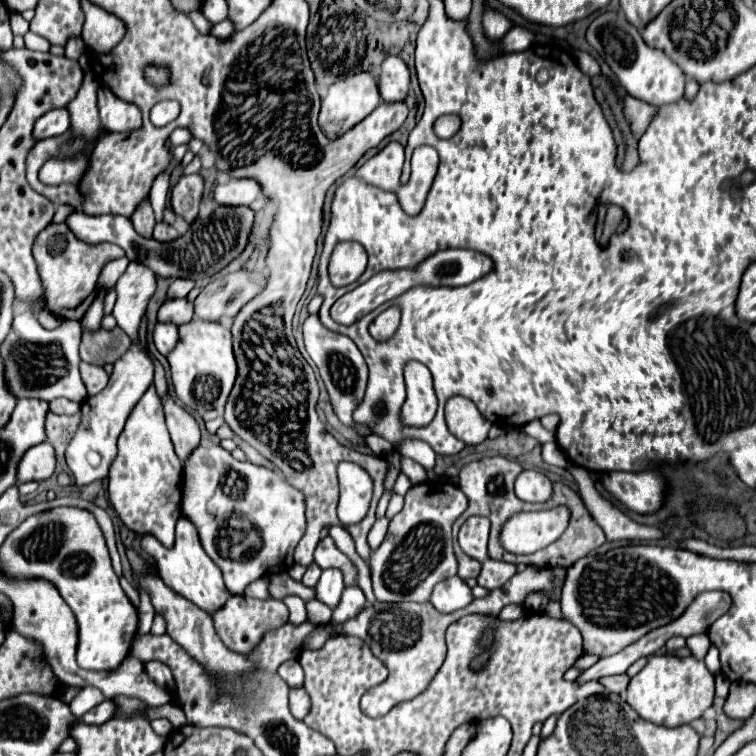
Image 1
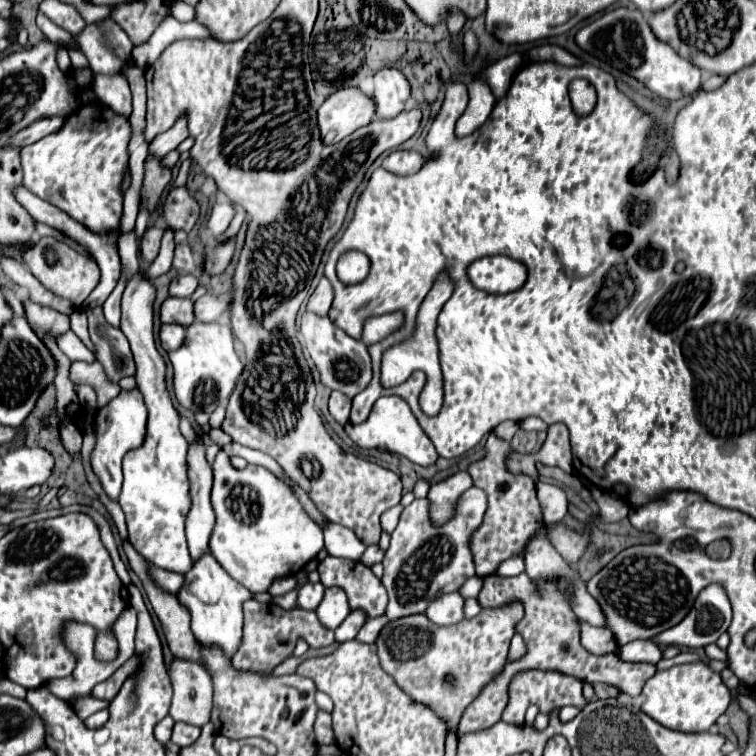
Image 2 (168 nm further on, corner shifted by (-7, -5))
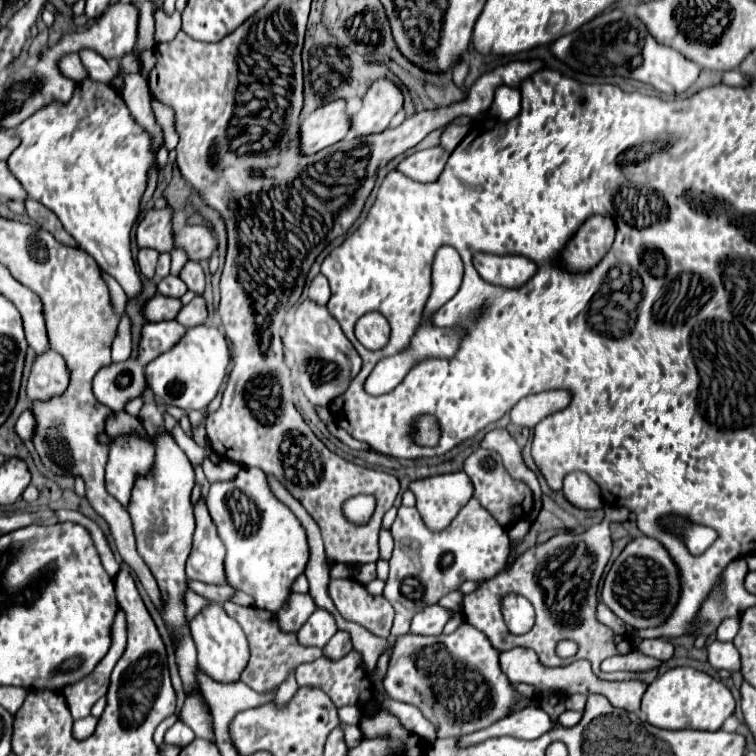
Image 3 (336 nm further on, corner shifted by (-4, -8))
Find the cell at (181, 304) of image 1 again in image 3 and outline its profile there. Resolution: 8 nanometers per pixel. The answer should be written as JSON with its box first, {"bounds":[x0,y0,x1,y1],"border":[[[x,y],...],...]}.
{"bounds":[145,296,181,322],"border":[[[153,296],[147,304],[145,304],[145,316],[149,322],[163,322],[163,320],[173,320],[177,318],[177,312],[181,308],[181,300],[177,298],[167,298],[167,296]]]}

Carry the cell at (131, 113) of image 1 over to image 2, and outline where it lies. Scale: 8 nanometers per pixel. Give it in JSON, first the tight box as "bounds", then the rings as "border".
{"bounds":[92,73,132,117],"border":[[[124,73],[94,75],[92,89],[98,95],[98,99],[104,101],[104,105],[112,105],[112,109],[116,109],[116,113],[130,117],[132,93],[130,93],[130,85],[128,85],[128,79]]]}

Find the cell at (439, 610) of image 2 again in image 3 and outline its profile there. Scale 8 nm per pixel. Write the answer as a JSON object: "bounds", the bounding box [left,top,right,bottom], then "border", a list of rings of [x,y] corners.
{"bounds":[411,604,451,636],"border":[[[431,604],[429,608],[423,608],[411,622],[411,632],[417,634],[431,634],[437,636],[443,632],[445,624],[451,618],[451,610],[443,608],[441,604]]]}

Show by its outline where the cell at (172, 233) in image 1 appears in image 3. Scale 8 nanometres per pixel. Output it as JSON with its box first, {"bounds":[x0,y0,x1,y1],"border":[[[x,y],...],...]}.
{"bounds":[179,260,205,294],"border":[[[187,260],[187,264],[181,268],[179,276],[181,276],[181,280],[187,284],[189,290],[193,290],[193,292],[197,292],[197,294],[203,294],[205,276],[203,276],[203,268],[199,266],[199,262]]]}

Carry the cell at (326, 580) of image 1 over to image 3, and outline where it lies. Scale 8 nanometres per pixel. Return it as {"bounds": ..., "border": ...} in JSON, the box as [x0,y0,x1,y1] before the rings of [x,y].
{"bounds":[297,608,337,648],"border":[[[317,608],[313,612],[313,616],[309,616],[307,624],[301,626],[301,630],[297,632],[297,638],[305,646],[323,648],[335,632],[337,632],[335,616],[331,612],[327,612],[325,608]]]}

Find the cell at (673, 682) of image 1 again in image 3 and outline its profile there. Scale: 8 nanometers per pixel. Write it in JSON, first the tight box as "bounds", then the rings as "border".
{"bounds":[641,668,735,730],"border":[[[671,668],[665,674],[657,676],[645,690],[641,712],[645,720],[653,726],[665,730],[719,730],[725,718],[729,718],[735,710],[735,700],[729,688],[721,682],[711,678],[709,674],[695,670],[695,668]]]}

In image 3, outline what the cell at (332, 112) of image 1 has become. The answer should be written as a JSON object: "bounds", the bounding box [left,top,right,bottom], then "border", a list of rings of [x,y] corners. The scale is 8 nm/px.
{"bounds":[301,100,349,154],"border":[[[345,100],[327,102],[301,120],[301,152],[315,154],[315,152],[343,140],[347,136],[347,132],[349,132],[349,116],[345,112]]]}

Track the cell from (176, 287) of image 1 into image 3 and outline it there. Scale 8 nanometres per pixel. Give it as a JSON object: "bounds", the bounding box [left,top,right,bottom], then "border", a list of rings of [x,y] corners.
{"bounds":[157,274,187,298],"border":[[[173,274],[165,276],[163,280],[159,280],[157,282],[157,288],[159,288],[159,292],[163,296],[171,296],[171,298],[181,298],[187,292],[185,282],[179,276],[173,276]]]}

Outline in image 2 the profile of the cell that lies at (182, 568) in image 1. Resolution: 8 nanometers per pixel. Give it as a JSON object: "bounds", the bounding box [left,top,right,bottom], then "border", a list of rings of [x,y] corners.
{"bounds":[178,555,252,659],"border":[[[204,555],[186,573],[186,581],[178,591],[178,597],[192,613],[192,633],[196,641],[204,647],[216,645],[228,659],[232,659],[242,641],[242,603],[250,599],[252,593],[236,583],[212,555]]]}

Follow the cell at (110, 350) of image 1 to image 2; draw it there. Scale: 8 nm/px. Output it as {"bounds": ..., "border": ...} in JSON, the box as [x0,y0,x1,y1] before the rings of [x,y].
{"bounds":[88,307,136,383],"border":[[[102,307],[88,311],[90,337],[96,345],[96,359],[102,363],[110,381],[118,383],[124,375],[136,375],[136,363],[130,351],[130,343],[120,329],[114,329],[102,313]]]}

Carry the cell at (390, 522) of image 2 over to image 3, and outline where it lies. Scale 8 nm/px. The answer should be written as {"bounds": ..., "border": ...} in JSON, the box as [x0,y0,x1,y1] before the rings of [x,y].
{"bounds":[379,528,393,560],"border":[[[381,528],[381,532],[379,532],[379,548],[381,548],[381,558],[389,560],[391,550],[393,550],[393,538],[391,538],[391,532],[387,528]]]}

